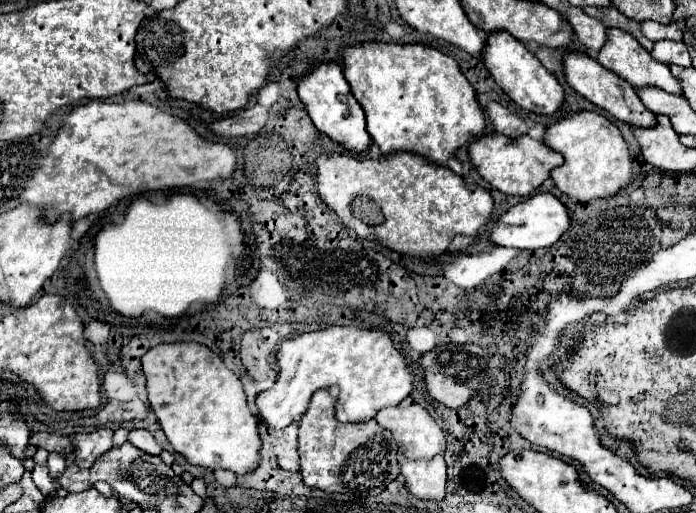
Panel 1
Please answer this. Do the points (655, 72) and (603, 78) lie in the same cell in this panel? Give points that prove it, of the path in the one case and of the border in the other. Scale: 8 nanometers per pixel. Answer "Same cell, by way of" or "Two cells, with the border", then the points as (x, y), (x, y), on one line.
Two cells, with the border (595, 56), (604, 67), (613, 71), (618, 77), (627, 81), (637, 90)

